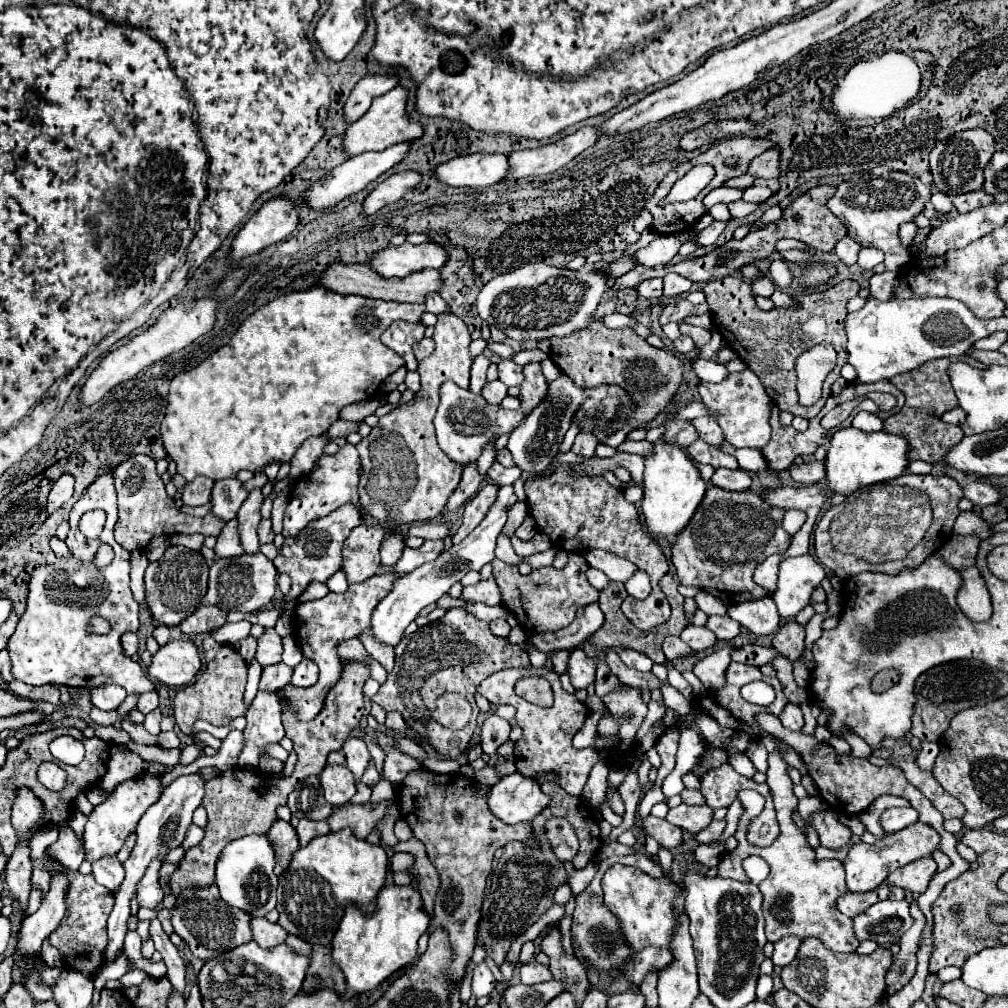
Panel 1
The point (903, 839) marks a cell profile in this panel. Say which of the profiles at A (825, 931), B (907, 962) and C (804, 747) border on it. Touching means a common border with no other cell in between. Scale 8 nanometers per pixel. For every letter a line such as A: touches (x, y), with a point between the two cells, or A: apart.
A: touches (844, 876)
B: apart
C: touches (934, 829)

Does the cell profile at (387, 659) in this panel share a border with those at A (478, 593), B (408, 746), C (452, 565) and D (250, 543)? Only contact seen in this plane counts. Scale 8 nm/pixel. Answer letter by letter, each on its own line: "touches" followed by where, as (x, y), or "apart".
A: apart
B: apart
C: touches (378, 639)
D: apart

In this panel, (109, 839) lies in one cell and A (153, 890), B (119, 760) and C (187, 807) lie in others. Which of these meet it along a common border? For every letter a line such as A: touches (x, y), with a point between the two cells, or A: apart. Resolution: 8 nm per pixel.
A: apart
B: touches (125, 780)
C: touches (147, 809)

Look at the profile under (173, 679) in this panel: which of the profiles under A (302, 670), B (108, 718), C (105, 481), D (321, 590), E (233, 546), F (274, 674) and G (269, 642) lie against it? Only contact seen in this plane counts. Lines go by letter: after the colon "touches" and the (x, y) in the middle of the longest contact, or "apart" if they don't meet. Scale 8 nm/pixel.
A: apart
B: apart
C: touches (148, 676)
D: apart
E: apart
F: apart
G: apart

